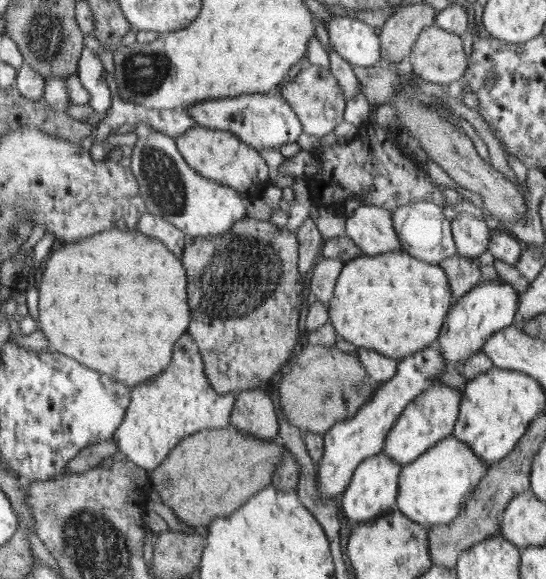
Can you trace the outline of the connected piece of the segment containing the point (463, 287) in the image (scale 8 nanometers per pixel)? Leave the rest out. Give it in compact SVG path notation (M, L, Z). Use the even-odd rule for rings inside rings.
M454 254L441 260L437 265L446 271L454 298L464 296L479 284L480 274L478 274L476 264L472 264L472 260Z

